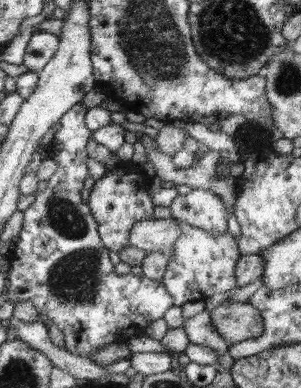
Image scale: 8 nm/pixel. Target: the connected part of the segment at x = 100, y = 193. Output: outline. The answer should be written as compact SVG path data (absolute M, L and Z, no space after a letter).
M126 166L108 172L98 179L88 192L90 208L100 224L101 240L111 251L131 245L131 229L138 223L154 219L154 201L148 194L150 178L144 176L138 166Z

